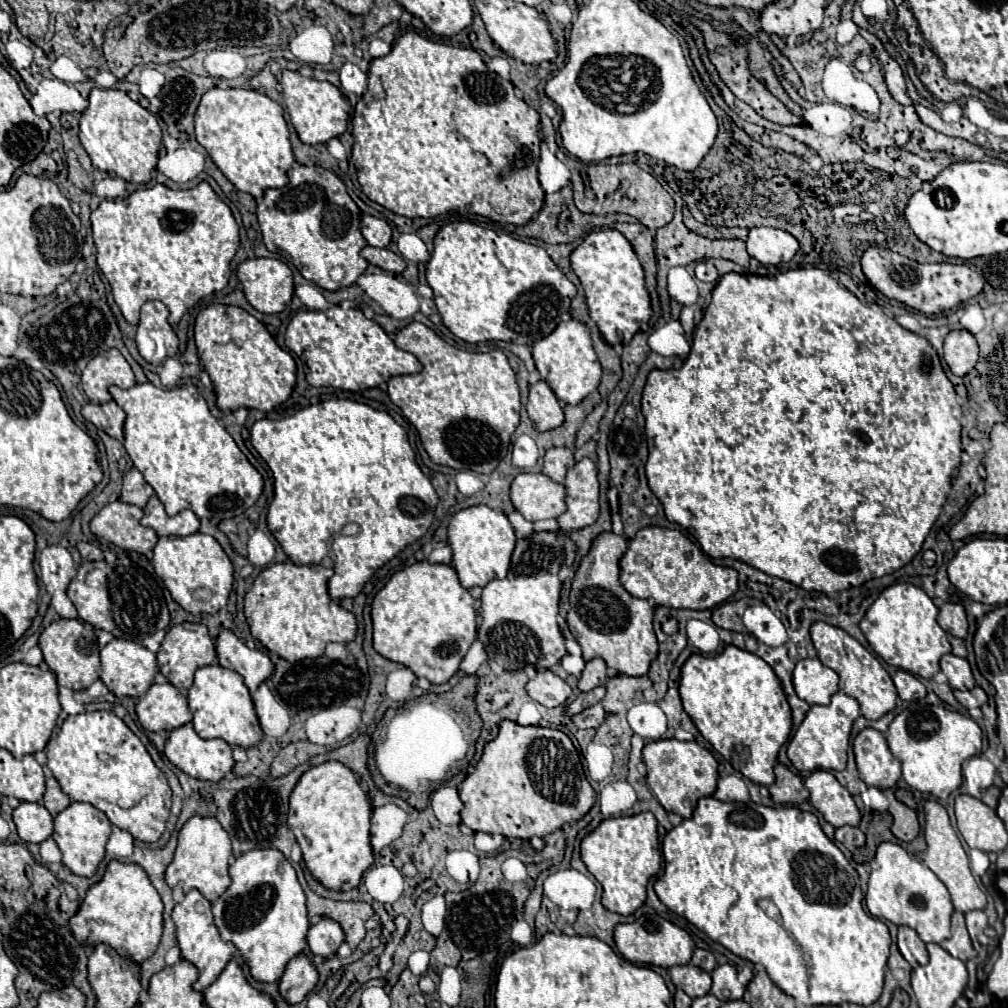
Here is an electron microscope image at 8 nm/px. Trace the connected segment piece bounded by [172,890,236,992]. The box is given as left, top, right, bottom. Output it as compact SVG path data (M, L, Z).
M190 890L186 894L184 902L174 906L172 920L176 924L176 938L178 938L182 958L186 962L194 964L196 970L198 970L194 990L204 992L204 988L208 988L218 978L218 974L224 970L224 966L236 954L236 948L230 942L220 940L220 934L218 934L218 930L214 926L214 918L212 918L212 912L210 912L210 902L198 890Z

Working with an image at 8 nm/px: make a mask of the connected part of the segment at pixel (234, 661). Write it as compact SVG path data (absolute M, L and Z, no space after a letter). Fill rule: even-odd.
M230 630L220 632L220 636L216 638L216 654L218 664L238 672L250 692L254 692L254 688L258 688L258 684L262 684L274 672L274 664L264 652L248 648Z

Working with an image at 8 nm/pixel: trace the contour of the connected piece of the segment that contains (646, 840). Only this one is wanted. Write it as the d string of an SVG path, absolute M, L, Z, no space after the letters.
M652 812L608 818L592 830L580 846L580 856L590 874L602 884L602 904L606 910L628 916L646 900L646 884L660 870L658 830Z

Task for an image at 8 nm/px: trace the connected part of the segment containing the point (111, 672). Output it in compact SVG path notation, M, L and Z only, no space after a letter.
M114 638L112 642L108 642L102 652L100 652L100 660L102 660L102 670L100 670L100 680L108 686L108 690L122 698L122 696L144 696L144 692L152 686L154 676L158 672L158 664L156 664L156 654L152 654L150 650L146 650L144 646L132 642L132 640L120 640Z

